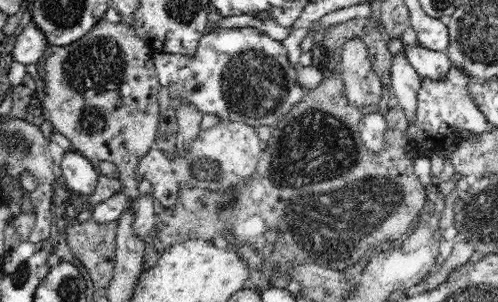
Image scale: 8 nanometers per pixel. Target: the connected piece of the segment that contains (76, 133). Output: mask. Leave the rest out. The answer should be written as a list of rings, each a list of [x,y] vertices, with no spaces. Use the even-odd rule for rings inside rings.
[[[104,17],[82,39],[62,45],[43,61],[45,99],[43,108],[53,127],[67,137],[72,147],[84,157],[111,161],[119,170],[121,190],[130,200],[137,200],[138,178],[136,169],[140,159],[154,146],[157,127],[160,123],[160,106],[157,100],[159,88],[153,62],[154,50],[138,37],[133,26],[123,22],[112,24]]]

